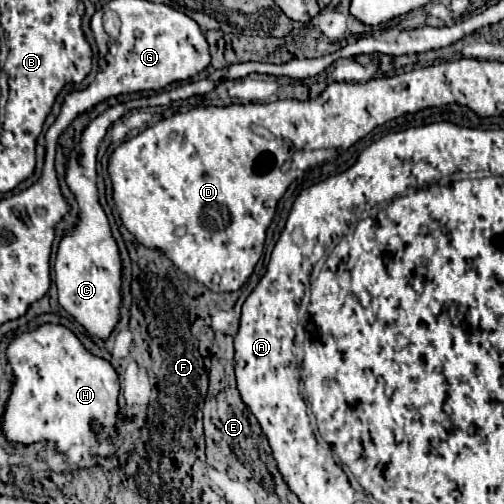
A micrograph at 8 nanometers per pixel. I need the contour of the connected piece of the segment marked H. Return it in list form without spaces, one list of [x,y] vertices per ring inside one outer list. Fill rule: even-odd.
[[[41,325],[39,329],[19,335],[11,341],[7,349],[9,365],[13,367],[13,373],[17,377],[13,395],[9,399],[7,411],[5,411],[5,437],[13,443],[35,443],[35,441],[55,441],[61,451],[67,451],[71,445],[89,445],[93,455],[111,455],[115,453],[115,447],[111,445],[111,437],[115,435],[117,427],[117,395],[119,395],[119,381],[113,367],[93,357],[81,341],[61,325]],[[91,421],[99,421],[101,429],[91,433]]]

